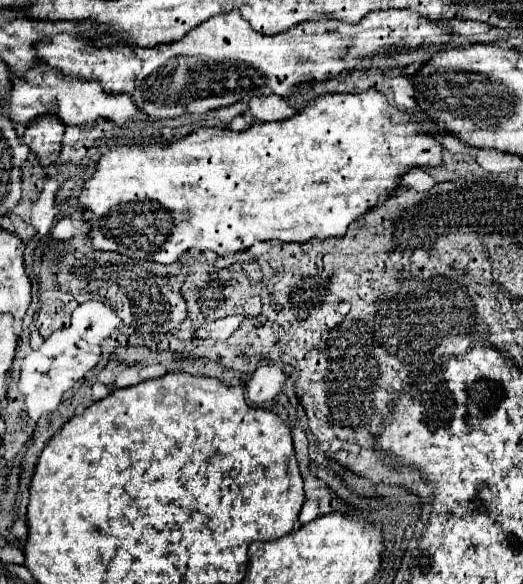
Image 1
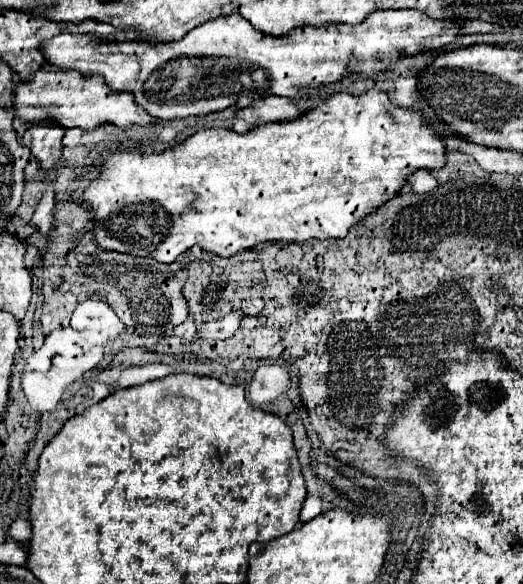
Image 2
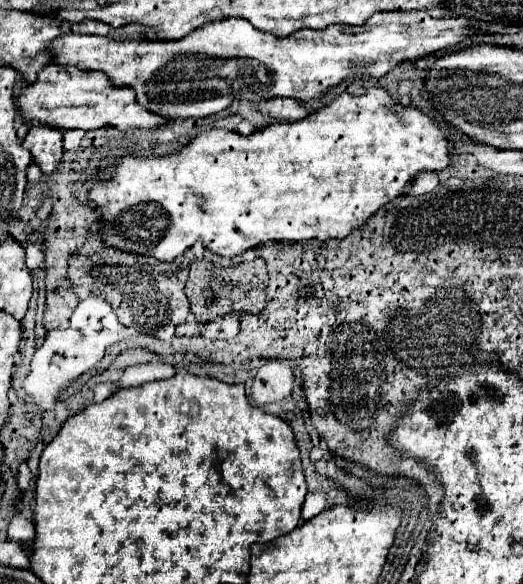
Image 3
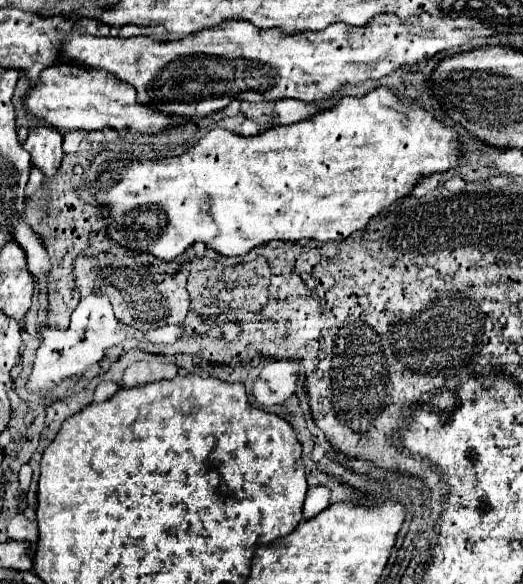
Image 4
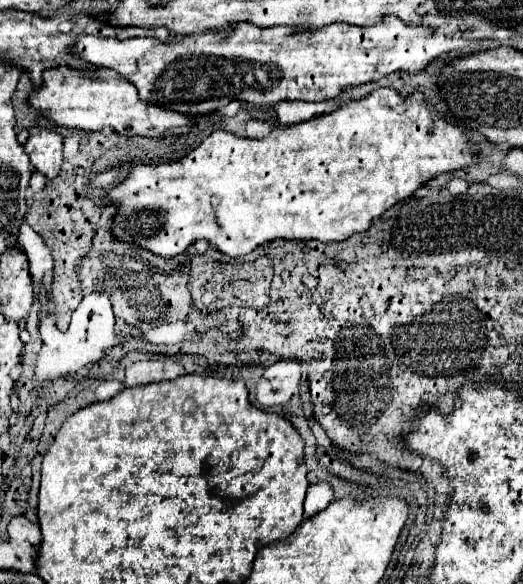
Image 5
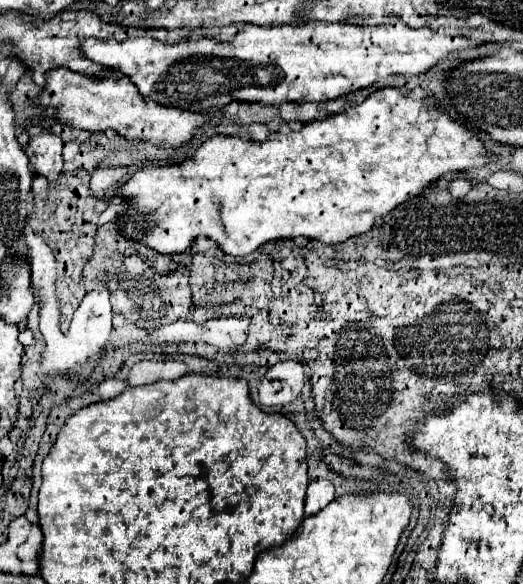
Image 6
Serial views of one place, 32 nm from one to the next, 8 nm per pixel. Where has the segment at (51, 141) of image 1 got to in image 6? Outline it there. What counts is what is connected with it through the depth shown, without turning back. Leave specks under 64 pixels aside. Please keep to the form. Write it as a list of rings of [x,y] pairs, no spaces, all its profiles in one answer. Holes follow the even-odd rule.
[[[42,132],[40,136],[32,136],[26,154],[30,158],[30,166],[38,176],[44,176],[48,182],[56,182],[62,172],[62,138],[52,132]]]

